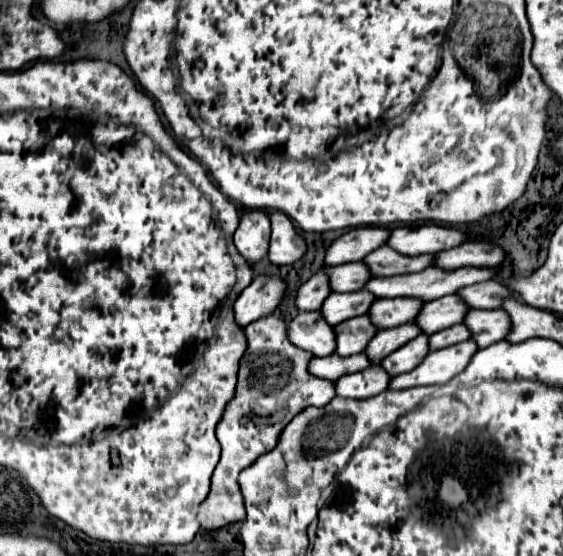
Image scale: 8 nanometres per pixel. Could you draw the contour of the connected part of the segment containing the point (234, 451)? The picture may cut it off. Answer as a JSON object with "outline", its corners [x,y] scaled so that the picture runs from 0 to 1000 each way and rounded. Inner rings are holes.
{"outline":[[[462,572],[437,586],[437,604],[440,629],[426,647],[419,712],[401,730],[398,752],[384,770],[387,795],[394,799],[394,824],[377,856],[377,881],[369,896],[355,906],[352,921],[355,946],[369,957],[384,957],[405,942],[437,935],[423,853],[451,835],[458,820],[487,809],[501,770],[508,770],[508,763],[526,745],[533,745],[547,730],[572,734],[597,712],[590,683],[565,683],[561,676],[551,676],[547,655],[558,640],[515,619],[508,604],[508,579],[501,572]]]}

